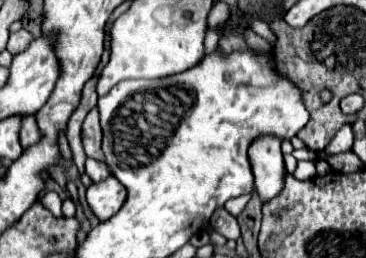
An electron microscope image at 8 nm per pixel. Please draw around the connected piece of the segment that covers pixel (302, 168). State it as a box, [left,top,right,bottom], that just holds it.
[294,162,316,180]

